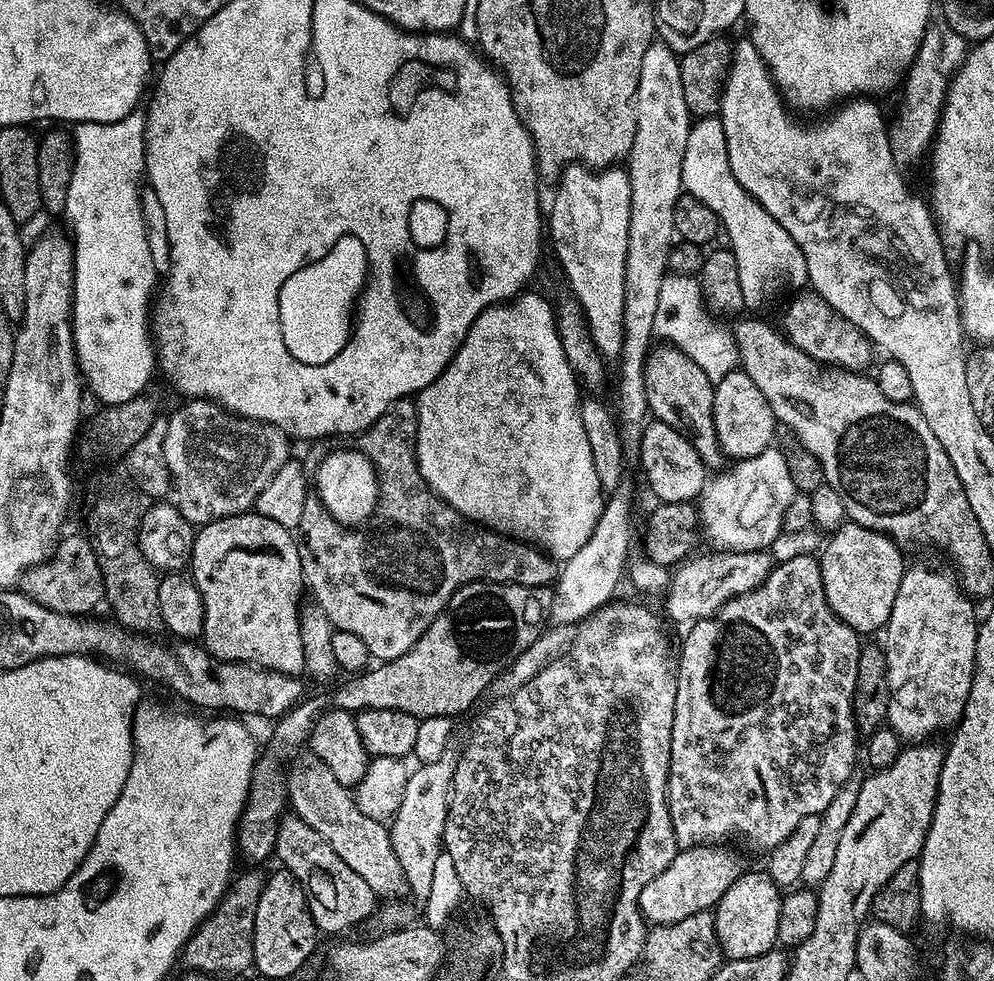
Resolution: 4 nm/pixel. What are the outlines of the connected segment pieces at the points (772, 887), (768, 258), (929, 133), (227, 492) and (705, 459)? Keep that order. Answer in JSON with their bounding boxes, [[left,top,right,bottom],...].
[[714,871,782,960],[682,115,808,309],[888,22,969,170],[166,400,290,526],[644,346,726,469]]

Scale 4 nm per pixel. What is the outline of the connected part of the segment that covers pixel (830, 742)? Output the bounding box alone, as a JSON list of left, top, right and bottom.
[668,555,862,854]

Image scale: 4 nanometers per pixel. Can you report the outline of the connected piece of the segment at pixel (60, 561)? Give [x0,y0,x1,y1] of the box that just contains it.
[22,535,104,617]

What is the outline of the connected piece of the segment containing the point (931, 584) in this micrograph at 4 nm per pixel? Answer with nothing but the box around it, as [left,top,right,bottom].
[882,564,978,742]

